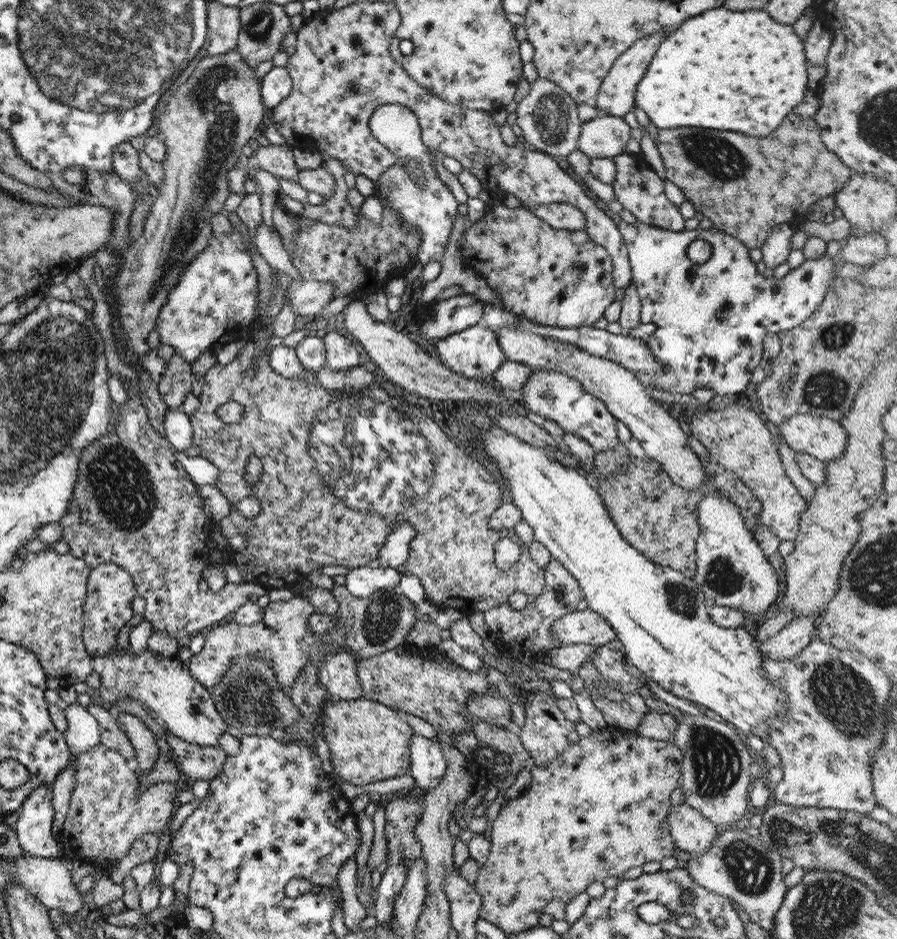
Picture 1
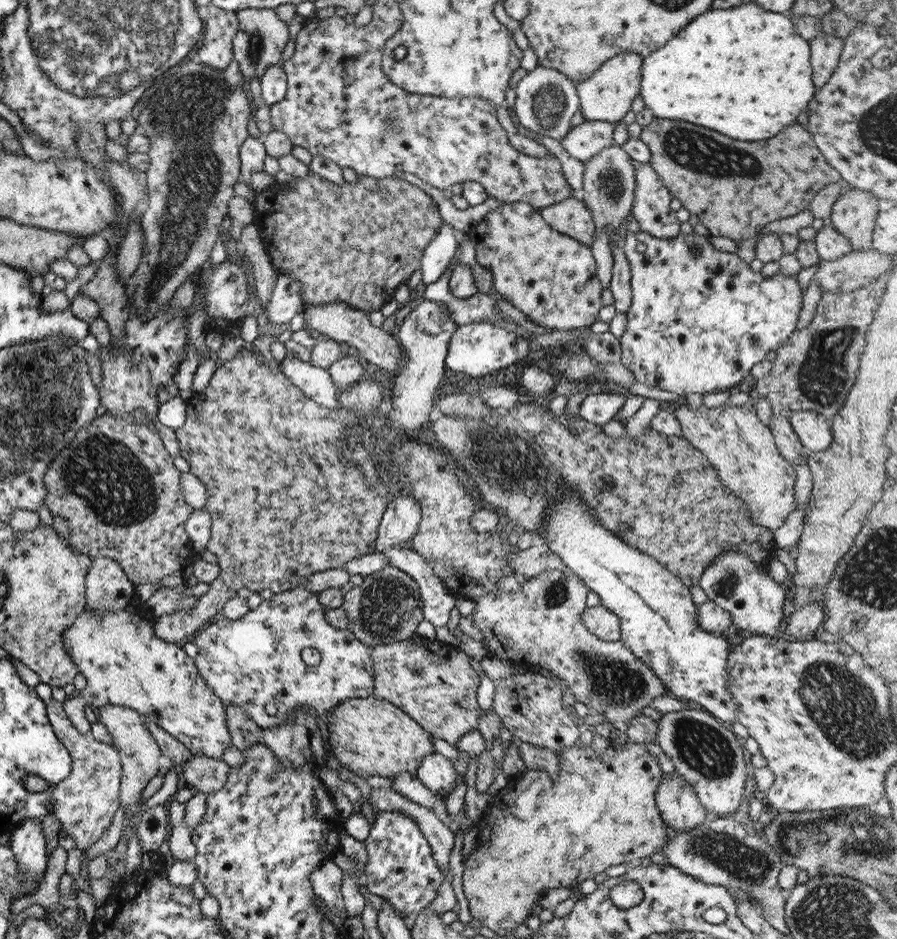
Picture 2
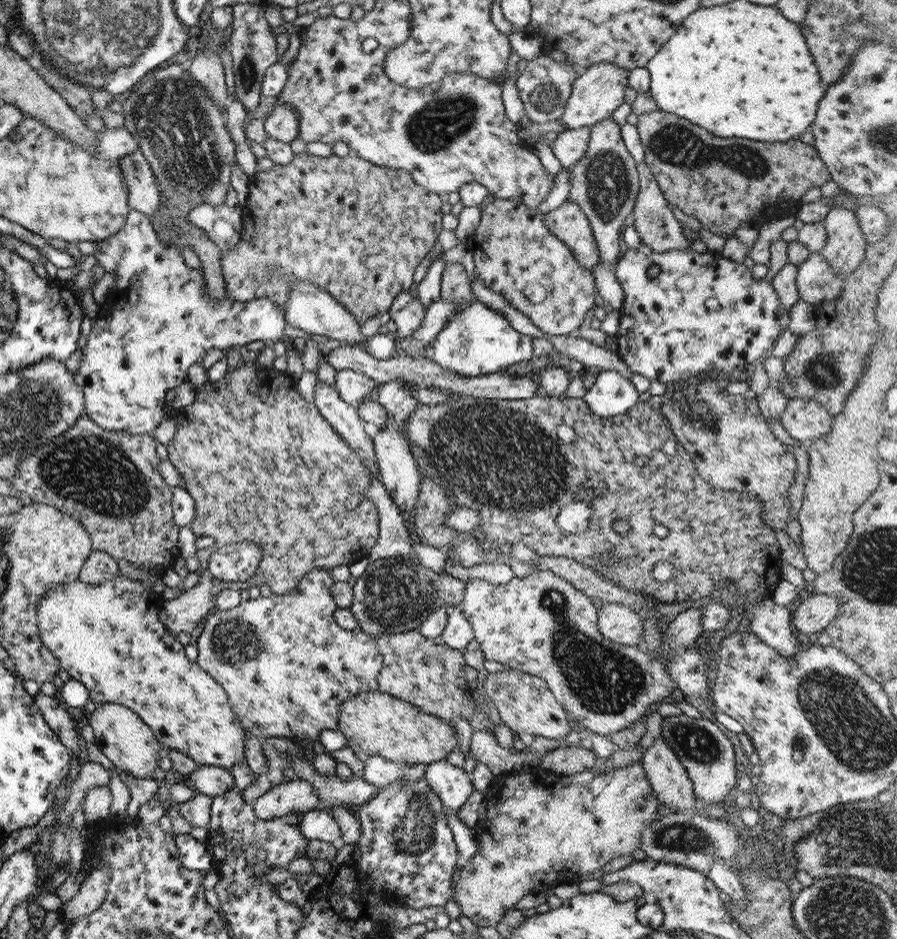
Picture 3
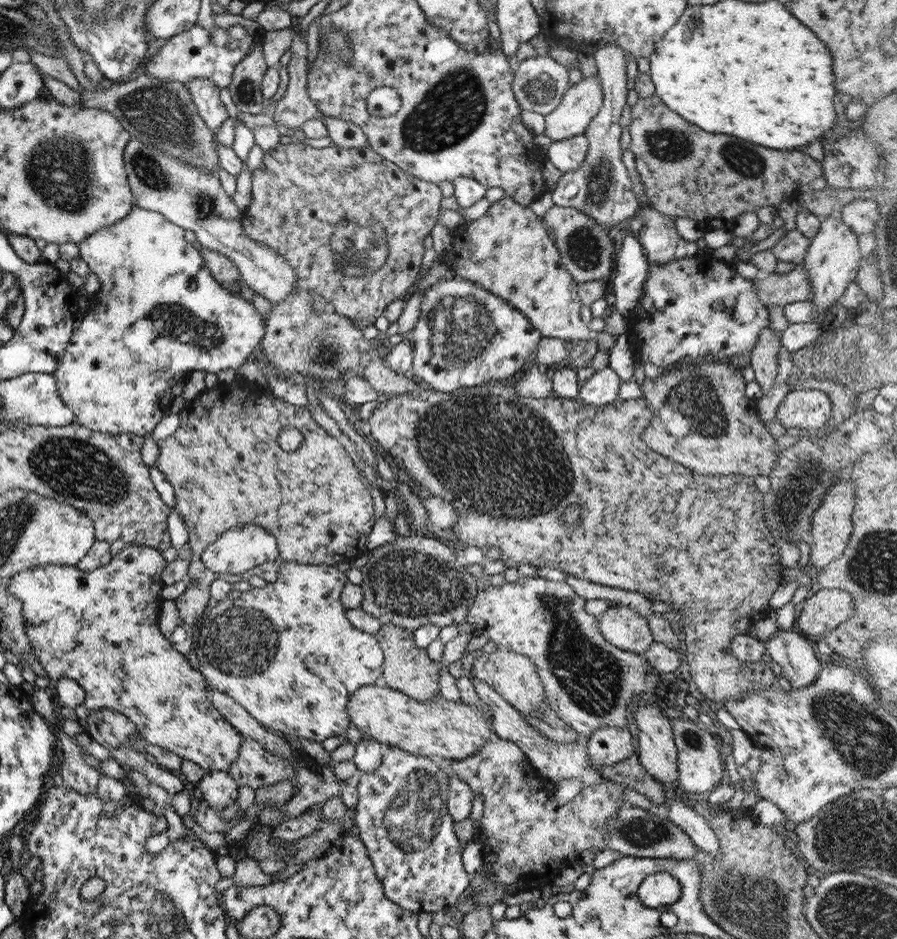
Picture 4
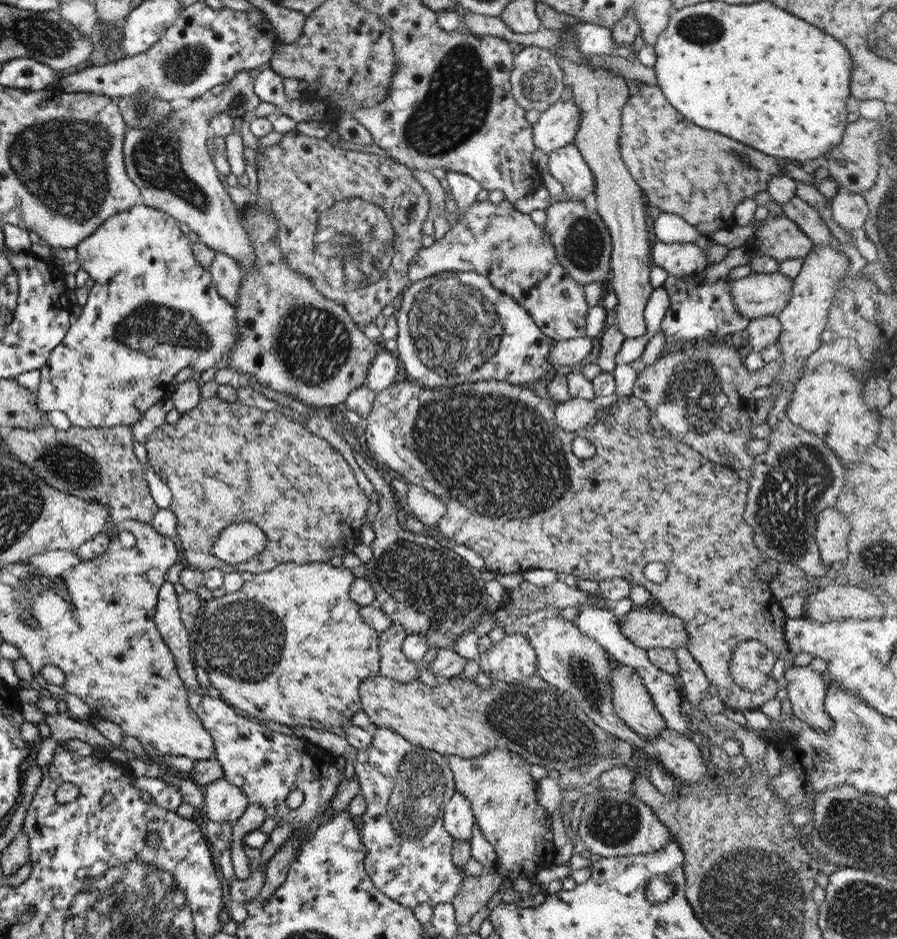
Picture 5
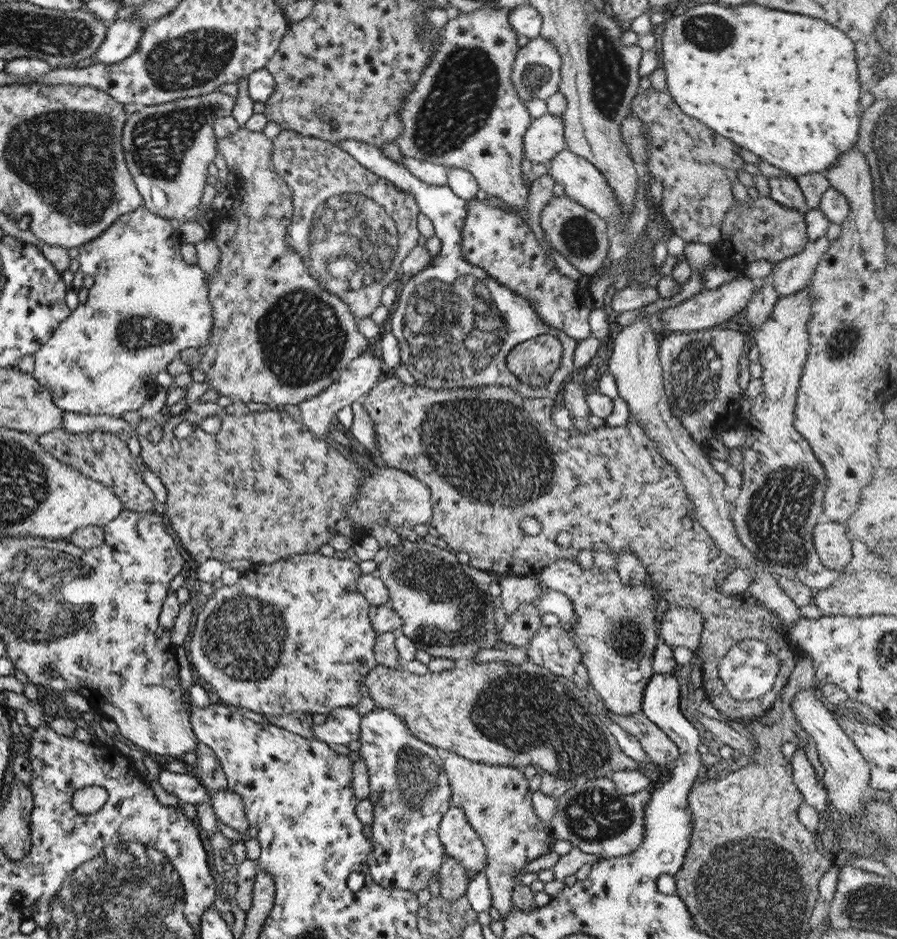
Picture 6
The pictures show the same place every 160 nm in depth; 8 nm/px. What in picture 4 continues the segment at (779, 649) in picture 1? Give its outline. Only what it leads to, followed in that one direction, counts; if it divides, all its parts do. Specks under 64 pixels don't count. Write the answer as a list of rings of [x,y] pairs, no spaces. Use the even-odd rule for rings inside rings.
[[[821,588],[801,602],[797,608],[799,613],[795,624],[804,637],[812,634],[822,637],[824,633],[833,632],[840,622],[846,621],[853,614],[854,608],[852,598],[847,594],[847,591]]]

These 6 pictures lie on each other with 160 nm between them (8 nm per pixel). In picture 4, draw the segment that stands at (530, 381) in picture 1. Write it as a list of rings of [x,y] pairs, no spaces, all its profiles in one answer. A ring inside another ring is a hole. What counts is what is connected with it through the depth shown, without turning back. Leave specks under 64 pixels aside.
[[[608,367],[597,370],[583,385],[579,387],[578,398],[584,404],[605,406],[618,398],[617,390],[621,386],[620,378]]]

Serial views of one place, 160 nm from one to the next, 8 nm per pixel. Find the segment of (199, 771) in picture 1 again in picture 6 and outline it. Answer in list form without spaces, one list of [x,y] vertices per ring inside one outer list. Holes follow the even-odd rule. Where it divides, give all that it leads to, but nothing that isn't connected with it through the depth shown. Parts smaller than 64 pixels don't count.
[[[228,789],[212,791],[210,792],[210,798],[210,806],[214,816],[225,826],[235,830],[241,836],[241,841],[246,841],[246,831],[249,828],[249,824],[244,814],[241,798]]]

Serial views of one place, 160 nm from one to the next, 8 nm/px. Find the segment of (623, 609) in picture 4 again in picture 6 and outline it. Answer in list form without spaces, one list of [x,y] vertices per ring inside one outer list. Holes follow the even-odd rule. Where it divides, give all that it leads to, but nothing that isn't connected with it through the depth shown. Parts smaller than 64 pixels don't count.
[[[670,606],[657,618],[656,636],[672,648],[683,646],[692,652],[701,639],[702,618],[696,610],[686,606]]]

